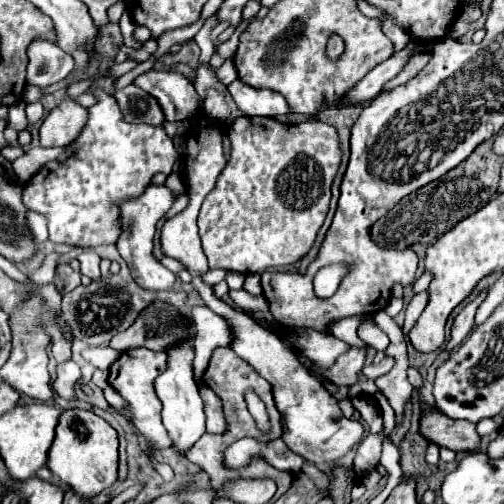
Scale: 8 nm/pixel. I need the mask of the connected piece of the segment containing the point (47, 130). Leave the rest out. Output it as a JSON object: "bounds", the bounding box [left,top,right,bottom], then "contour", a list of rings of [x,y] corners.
{"bounds":[40,100,86,146],"contour":[[[64,100],[58,104],[40,126],[40,146],[68,146],[86,124],[86,108],[78,106],[74,100]]]}

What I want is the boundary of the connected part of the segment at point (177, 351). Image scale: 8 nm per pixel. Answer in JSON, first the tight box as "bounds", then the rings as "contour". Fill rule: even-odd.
{"bounds":[154,342,206,458],"contour":[[[182,342],[176,348],[168,350],[168,370],[160,374],[154,382],[156,394],[162,400],[162,420],[164,428],[168,430],[168,436],[172,438],[172,448],[174,452],[184,458],[186,452],[194,446],[194,442],[200,440],[200,436],[206,430],[206,414],[204,414],[204,404],[198,394],[198,384],[192,374],[192,358],[194,358],[194,348],[190,342]]]}

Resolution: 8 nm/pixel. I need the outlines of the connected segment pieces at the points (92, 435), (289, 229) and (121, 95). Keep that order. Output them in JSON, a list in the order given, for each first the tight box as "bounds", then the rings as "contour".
[{"bounds":[46,410,118,500],"contour":[[[64,410],[56,426],[52,448],[48,450],[46,466],[78,496],[90,500],[98,496],[102,490],[112,488],[118,480],[118,434],[106,420],[102,420],[90,410]]]},{"bounds":[198,116,342,274],"contour":[[[242,116],[230,124],[228,136],[232,142],[230,158],[220,172],[214,190],[206,196],[198,218],[208,266],[240,274],[256,274],[268,266],[284,266],[300,260],[314,244],[328,212],[330,186],[342,160],[338,130],[324,122],[290,126],[276,118]]]},{"bounds":[114,84,164,126],"contour":[[[130,84],[118,90],[114,96],[118,100],[118,106],[126,122],[132,122],[132,124],[146,122],[146,124],[156,124],[156,126],[164,122],[164,112],[158,100],[150,96],[146,90],[138,88],[136,84]]]}]

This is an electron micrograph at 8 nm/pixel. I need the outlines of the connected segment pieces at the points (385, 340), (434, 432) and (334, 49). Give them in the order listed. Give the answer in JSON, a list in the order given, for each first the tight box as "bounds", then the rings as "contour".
[{"bounds":[357,320,390,351],"contour":[[[373,320],[362,322],[358,327],[357,334],[369,347],[377,351],[384,351],[390,343],[388,336]]]},{"bounds":[420,406,480,452],"contour":[[[422,406],[420,410],[420,434],[444,448],[454,452],[470,452],[480,444],[480,436],[476,438],[476,428],[466,420],[450,420],[438,412],[434,406]]]},{"bounds":[326,34,344,60],"contour":[[[334,34],[326,44],[326,54],[330,56],[330,60],[338,60],[338,56],[342,56],[342,48],[344,48],[344,40],[338,34]]]}]

